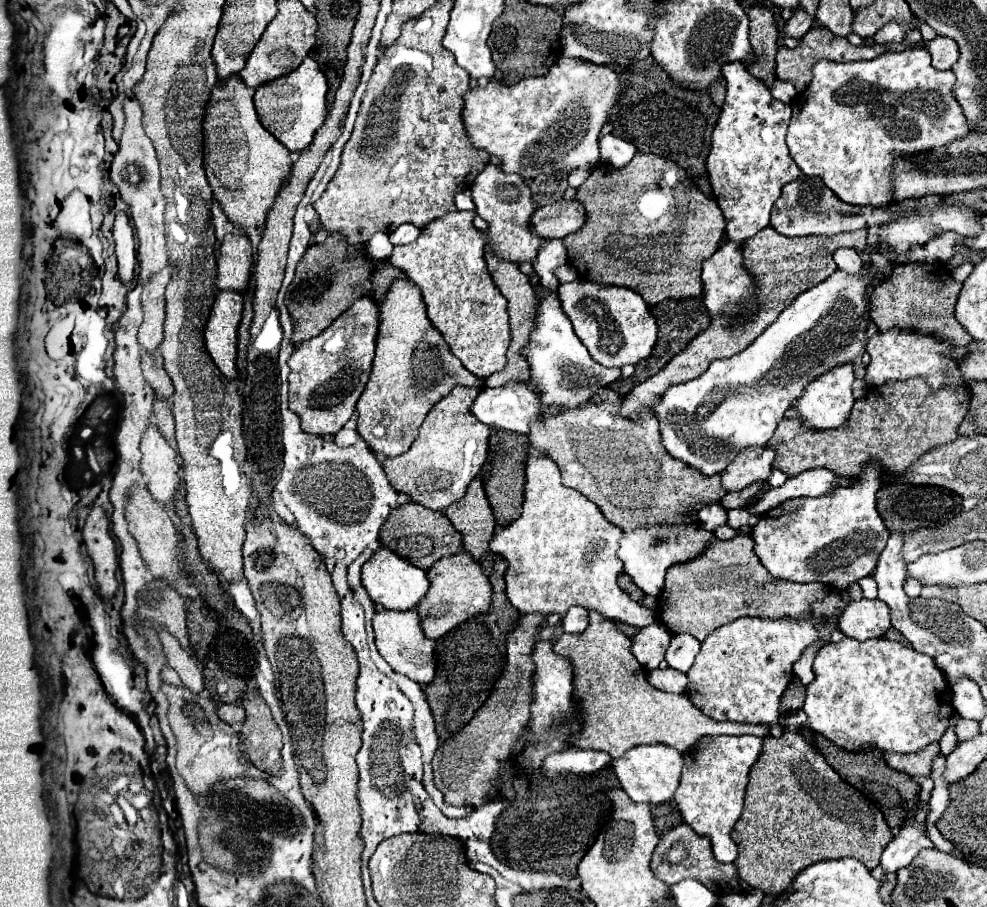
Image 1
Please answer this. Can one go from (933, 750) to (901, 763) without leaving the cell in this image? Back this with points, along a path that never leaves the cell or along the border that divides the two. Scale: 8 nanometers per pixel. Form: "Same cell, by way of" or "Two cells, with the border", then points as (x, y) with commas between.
Same cell, by way of (904, 763)

